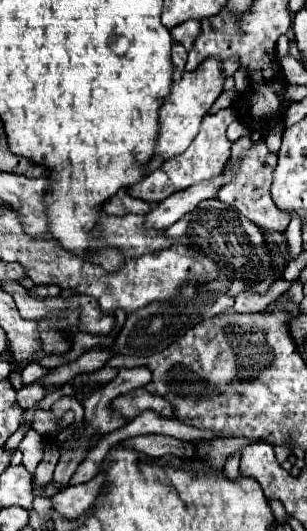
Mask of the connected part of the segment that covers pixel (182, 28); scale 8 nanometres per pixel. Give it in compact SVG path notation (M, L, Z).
M188 20L188 22L184 22L184 24L174 26L170 32L172 32L172 38L178 40L186 50L192 50L194 40L196 40L196 38L200 36L200 32L202 32L202 26L200 26L198 20Z

